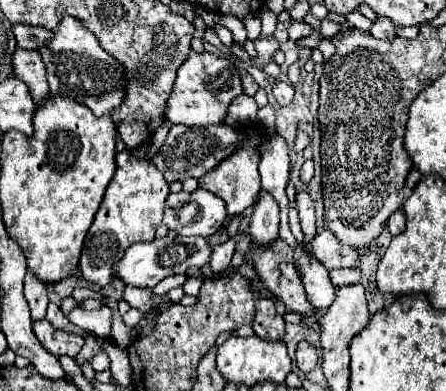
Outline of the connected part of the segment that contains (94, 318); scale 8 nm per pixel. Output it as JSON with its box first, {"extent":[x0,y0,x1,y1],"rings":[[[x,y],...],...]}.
{"extent":[66,305,112,337],"rings":[[[102,305],[100,309],[94,311],[82,311],[82,309],[72,309],[66,315],[74,325],[82,327],[84,331],[96,335],[96,337],[110,337],[110,329],[112,329],[112,311],[108,305]]]}

